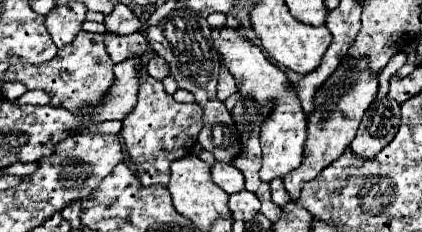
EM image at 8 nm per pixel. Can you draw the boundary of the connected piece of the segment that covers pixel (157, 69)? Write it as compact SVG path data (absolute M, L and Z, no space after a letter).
M154 55L148 63L148 73L154 77L154 79L164 79L168 75L168 67L166 67L166 61L162 61L162 57Z

